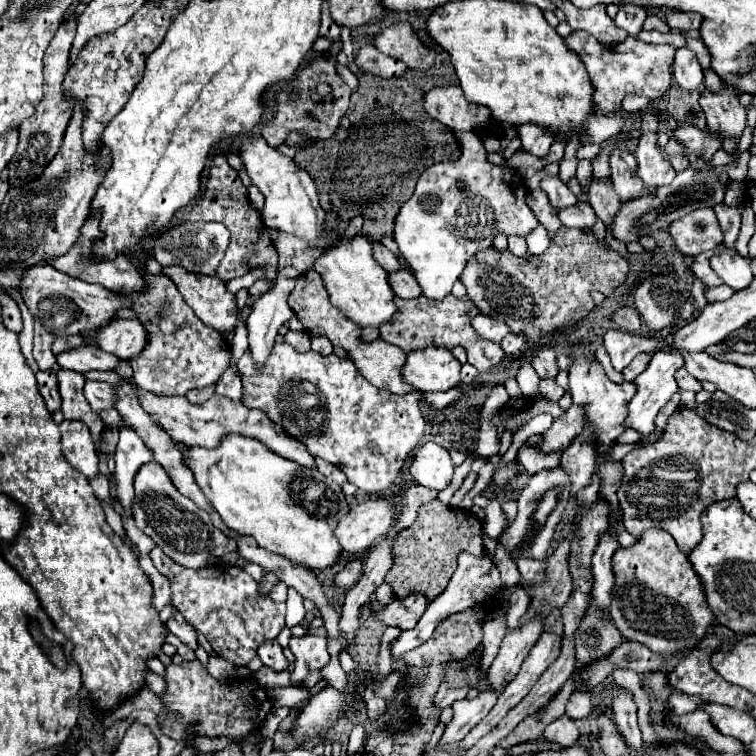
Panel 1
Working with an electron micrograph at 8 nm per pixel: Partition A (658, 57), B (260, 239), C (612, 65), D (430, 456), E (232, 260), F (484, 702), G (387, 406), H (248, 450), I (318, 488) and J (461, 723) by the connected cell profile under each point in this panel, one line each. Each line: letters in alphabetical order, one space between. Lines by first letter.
A C
B E
D
F J
G
H I

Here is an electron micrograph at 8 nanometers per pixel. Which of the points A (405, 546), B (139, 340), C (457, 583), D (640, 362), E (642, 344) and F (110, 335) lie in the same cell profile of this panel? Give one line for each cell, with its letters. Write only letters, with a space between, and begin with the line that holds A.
A
B F
C
D
E

